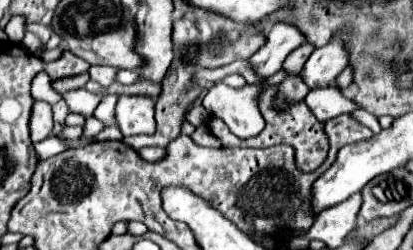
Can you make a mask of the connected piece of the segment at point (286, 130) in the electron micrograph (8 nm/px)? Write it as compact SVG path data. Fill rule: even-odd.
M267 86L267 88L261 90L261 94L257 98L259 110L265 118L265 128L255 138L241 139L235 134L231 134L227 124L223 124L223 120L219 120L215 116L211 116L209 122L207 122L211 134L219 138L223 146L228 148L267 148L267 146L275 146L275 144L291 144L295 148L295 156L299 160L299 170L303 170L303 172L317 170L323 164L323 160L327 158L327 152L329 152L329 140L327 140L327 134L323 130L323 122L319 122L313 116L313 112L307 108L307 104L303 100L297 102L297 104L289 104L285 110L275 110L275 96L277 96L277 86Z

